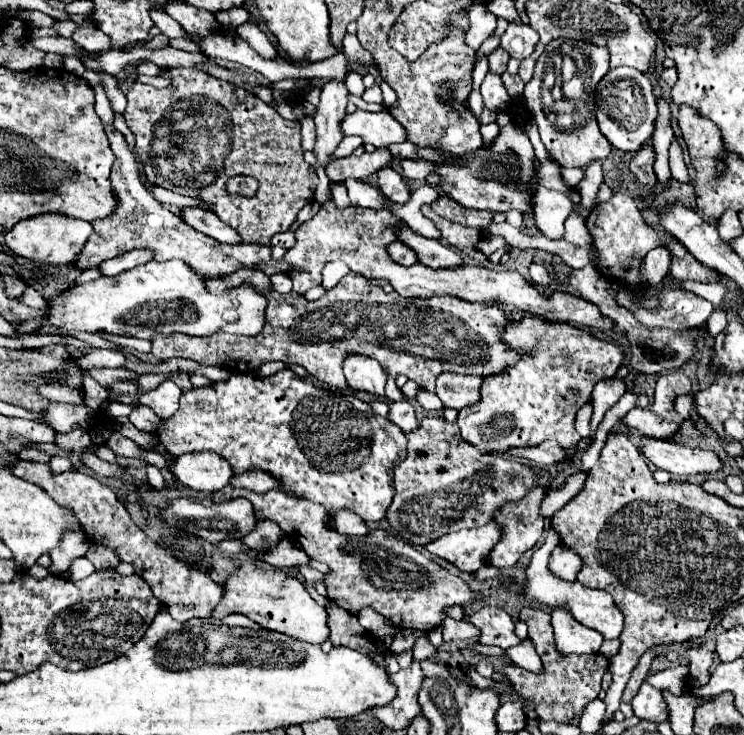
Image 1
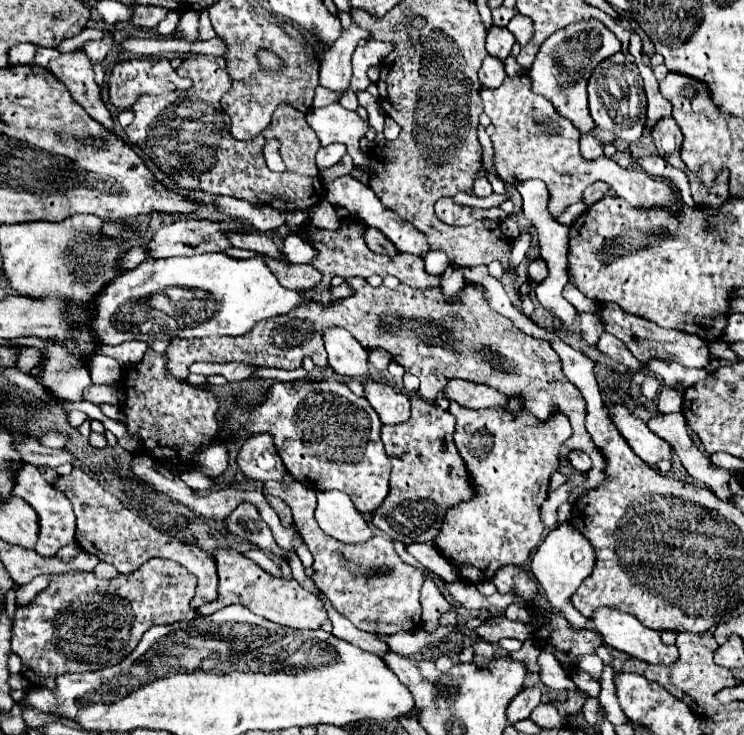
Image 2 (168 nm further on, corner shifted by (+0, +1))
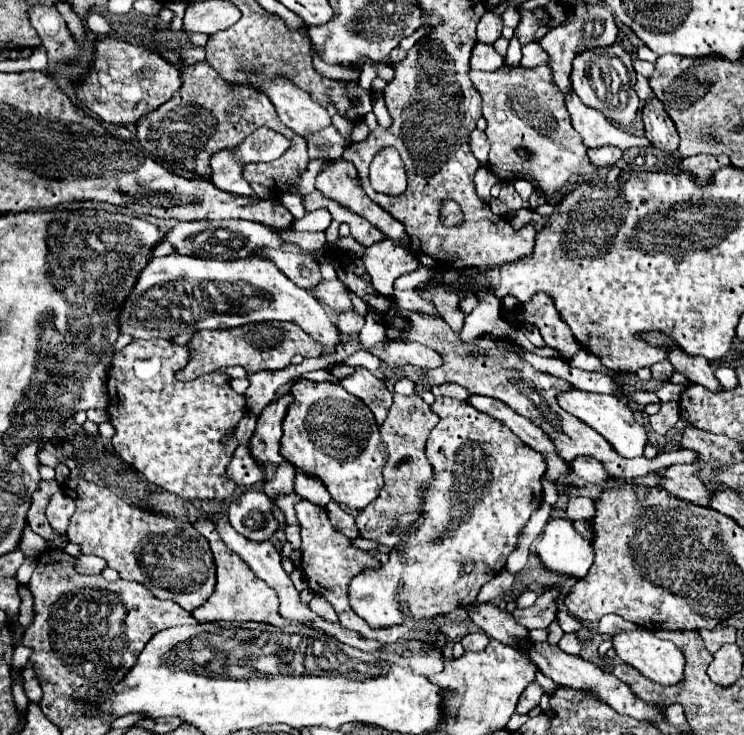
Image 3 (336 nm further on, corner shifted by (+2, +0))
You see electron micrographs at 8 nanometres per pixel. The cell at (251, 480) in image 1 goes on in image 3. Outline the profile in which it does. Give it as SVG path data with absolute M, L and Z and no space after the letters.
M284 394L278 400L270 402L256 424L256 432L250 438L252 444L252 456L260 462L260 464L280 464L284 462L284 458L280 456L280 438L282 438L282 420L286 416L288 406L292 404L294 396L292 394Z

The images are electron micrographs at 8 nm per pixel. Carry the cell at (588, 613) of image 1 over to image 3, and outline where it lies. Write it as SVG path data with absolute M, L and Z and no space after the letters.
M640 628L634 632L618 632L614 636L614 650L628 666L636 668L642 676L646 676L656 684L672 686L672 684L678 684L684 676L684 654L672 642L656 638L650 630Z

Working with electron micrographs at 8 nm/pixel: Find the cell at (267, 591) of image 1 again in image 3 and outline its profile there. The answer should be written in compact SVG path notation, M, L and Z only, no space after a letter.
M202 516L194 522L194 528L210 542L214 562L216 562L216 590L214 594L192 614L198 622L214 622L214 620L230 620L230 622L264 622L272 626L298 626L296 622L284 622L284 618L278 614L278 596L274 590L256 578L256 574L242 562L242 558L226 548L226 544L220 540L216 532L216 524L210 520L210 516Z

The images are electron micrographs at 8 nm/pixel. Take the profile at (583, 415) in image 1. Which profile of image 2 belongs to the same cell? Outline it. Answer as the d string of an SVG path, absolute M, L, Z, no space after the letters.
M350 277L346 279L346 283L354 289L354 295L338 299L334 303L308 301L286 315L260 321L252 329L252 333L246 333L244 337L176 337L170 341L164 353L168 359L166 369L176 379L186 379L188 367L194 361L240 361L254 367L300 369L304 357L310 357L316 367L328 369L322 331L340 327L350 331L352 337L366 349L384 349L388 353L392 349L392 361L400 361L406 373L412 373L420 379L420 397L426 401L436 399L440 389L446 385L446 379L460 377L474 383L490 385L508 397L522 395L526 407L542 419L546 419L552 409L560 409L562 413L570 415L572 423L572 437L566 441L568 447L584 451L594 465L594 471L590 473L582 489L576 489L576 493L572 493L570 503L576 501L580 493L594 489L604 481L604 457L584 429L586 401L580 389L564 377L560 357L550 347L550 343L526 335L508 317L494 311L486 301L484 287L468 283L460 289L454 301L446 301L440 287L426 291L406 285L398 285L396 289L388 289L384 285L372 287L364 277Z

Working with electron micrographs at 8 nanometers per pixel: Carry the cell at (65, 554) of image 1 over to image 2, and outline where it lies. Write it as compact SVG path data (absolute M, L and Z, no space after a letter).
M20 463L18 469L14 471L14 491L12 495L16 497L22 497L24 501L28 501L38 517L40 517L40 537L38 537L38 543L36 543L36 551L44 557L52 557L56 555L56 551L68 543L74 543L76 541L76 521L74 521L74 511L72 511L72 503L68 501L68 497L54 489L42 475L40 471L30 465L30 463Z

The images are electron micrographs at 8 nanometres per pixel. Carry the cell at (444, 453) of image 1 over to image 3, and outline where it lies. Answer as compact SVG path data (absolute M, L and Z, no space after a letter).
M394 394L394 404L390 406L388 418L380 426L382 440L388 444L388 462L384 466L384 486L378 498L368 504L356 516L356 528L362 538L374 540L378 544L394 546L394 542L404 534L412 522L420 516L420 492L422 484L432 478L432 470L426 462L426 438L432 426L438 424L438 416L430 412L430 406L418 396Z

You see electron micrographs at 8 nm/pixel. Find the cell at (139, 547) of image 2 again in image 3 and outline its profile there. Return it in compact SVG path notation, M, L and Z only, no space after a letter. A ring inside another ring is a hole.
M84 478L66 480L62 490L76 502L76 512L68 526L68 540L82 548L82 554L94 554L108 562L110 568L118 570L122 580L134 580L150 588L152 592L168 594L166 600L174 600L184 610L192 612L202 606L214 592L214 560L208 542L202 542L194 534L194 526L178 516L146 512L138 506L118 498L108 488L102 488ZM172 576L172 582L168 580Z

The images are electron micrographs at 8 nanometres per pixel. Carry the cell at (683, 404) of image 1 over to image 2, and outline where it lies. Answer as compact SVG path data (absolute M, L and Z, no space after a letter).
M662 387L658 395L658 411L660 413L674 413L682 411L682 393L672 387Z

